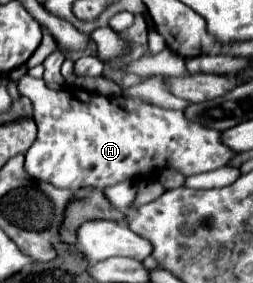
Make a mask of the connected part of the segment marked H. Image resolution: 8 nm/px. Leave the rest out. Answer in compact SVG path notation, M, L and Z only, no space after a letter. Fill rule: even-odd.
M28 74L16 80L16 86L18 92L32 102L37 126L36 140L26 152L24 170L30 178L50 182L58 188L78 190L92 186L104 190L168 166L184 176L192 176L222 168L234 156L234 152L220 142L218 130L198 126L176 110L162 110L126 96L100 96L82 88L56 92L46 88L44 80Z

